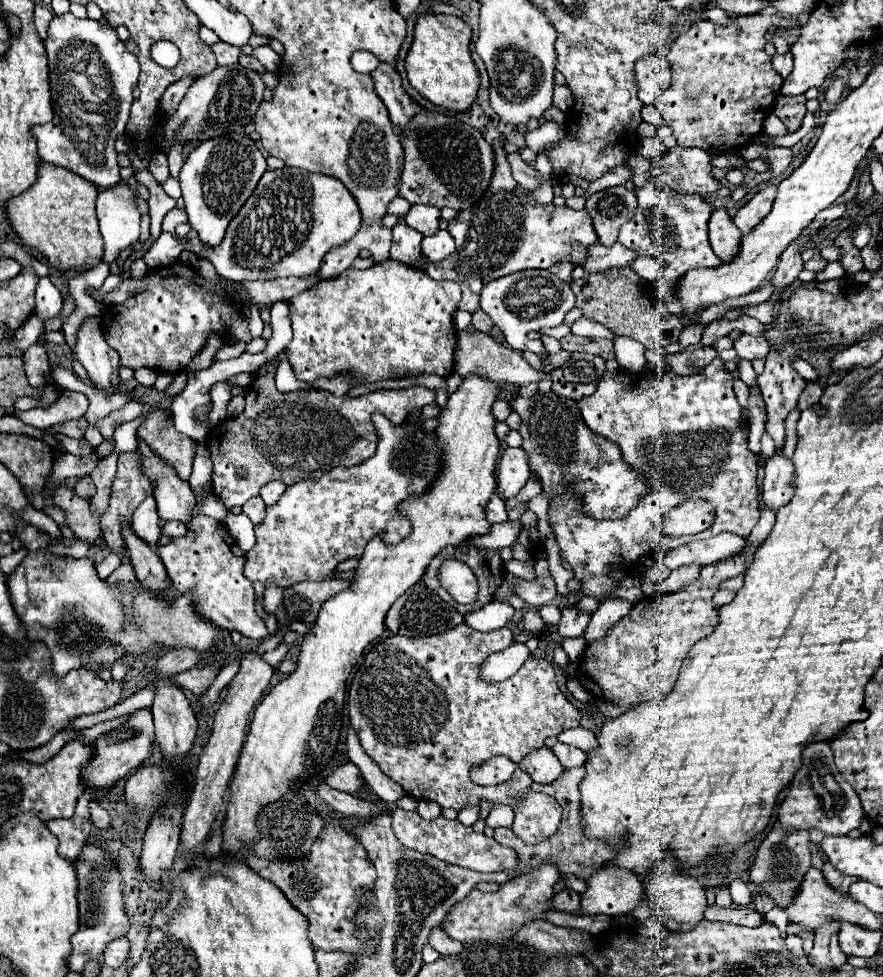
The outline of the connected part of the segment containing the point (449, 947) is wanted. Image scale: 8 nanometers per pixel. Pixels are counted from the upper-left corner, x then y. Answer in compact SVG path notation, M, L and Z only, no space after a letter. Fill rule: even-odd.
M432 931L430 945L442 955L458 955L462 951L462 943L450 939L444 931Z

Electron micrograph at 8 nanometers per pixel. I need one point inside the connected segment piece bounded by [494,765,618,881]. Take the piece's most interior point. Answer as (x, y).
(575, 854)

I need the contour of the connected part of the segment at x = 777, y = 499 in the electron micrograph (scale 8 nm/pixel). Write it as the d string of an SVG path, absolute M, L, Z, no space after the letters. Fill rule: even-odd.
M774 453L772 461L766 461L766 475L762 481L762 499L766 509L778 511L790 501L790 479L792 479L792 461L782 453Z

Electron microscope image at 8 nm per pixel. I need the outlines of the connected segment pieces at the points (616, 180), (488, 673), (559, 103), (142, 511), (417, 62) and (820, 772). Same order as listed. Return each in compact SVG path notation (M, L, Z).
M620 165L620 167L614 167L610 169L608 173L604 173L602 179L596 179L588 185L588 189L585 191L584 198L588 199L590 195L596 193L596 191L602 191L602 189L608 189L608 187L614 187L614 185L624 185L628 179L630 179L630 169Z
M514 643L506 651L492 653L480 667L480 679L484 683L500 683L510 679L522 663L530 657L530 651L524 643Z
M554 85L554 105L562 111L568 111L572 107L574 99L572 99L572 93L566 85Z
M146 497L138 505L138 509L132 515L132 529L148 545L152 545L152 547L156 545L156 541L160 537L160 517L156 511L156 499L154 497Z
M426 11L416 19L414 41L406 55L408 81L422 97L448 111L468 111L480 87L480 75L468 51L470 37L472 29L460 17Z
M812 741L802 751L802 767L788 785L786 799L778 807L778 821L786 829L818 827L826 835L846 835L860 825L864 811L858 793L840 777L834 765L830 741Z

